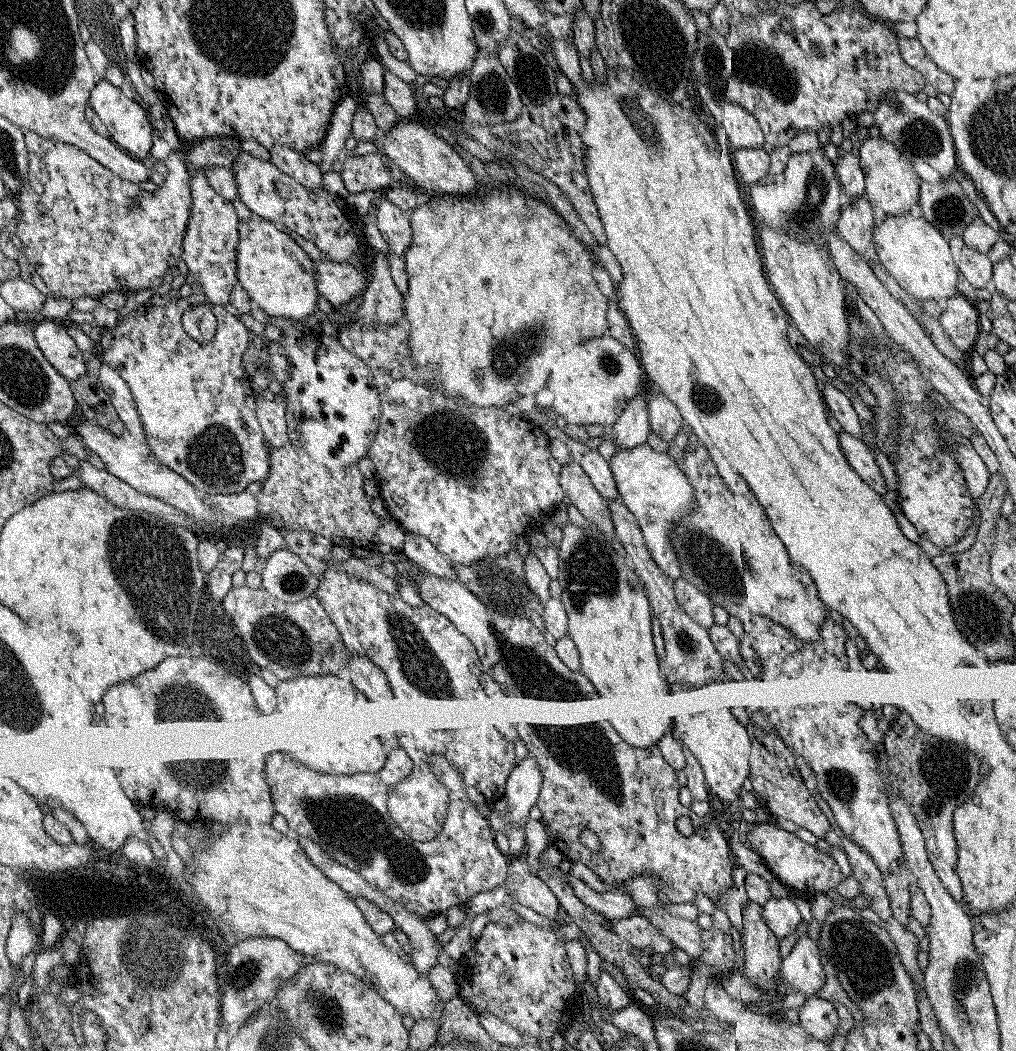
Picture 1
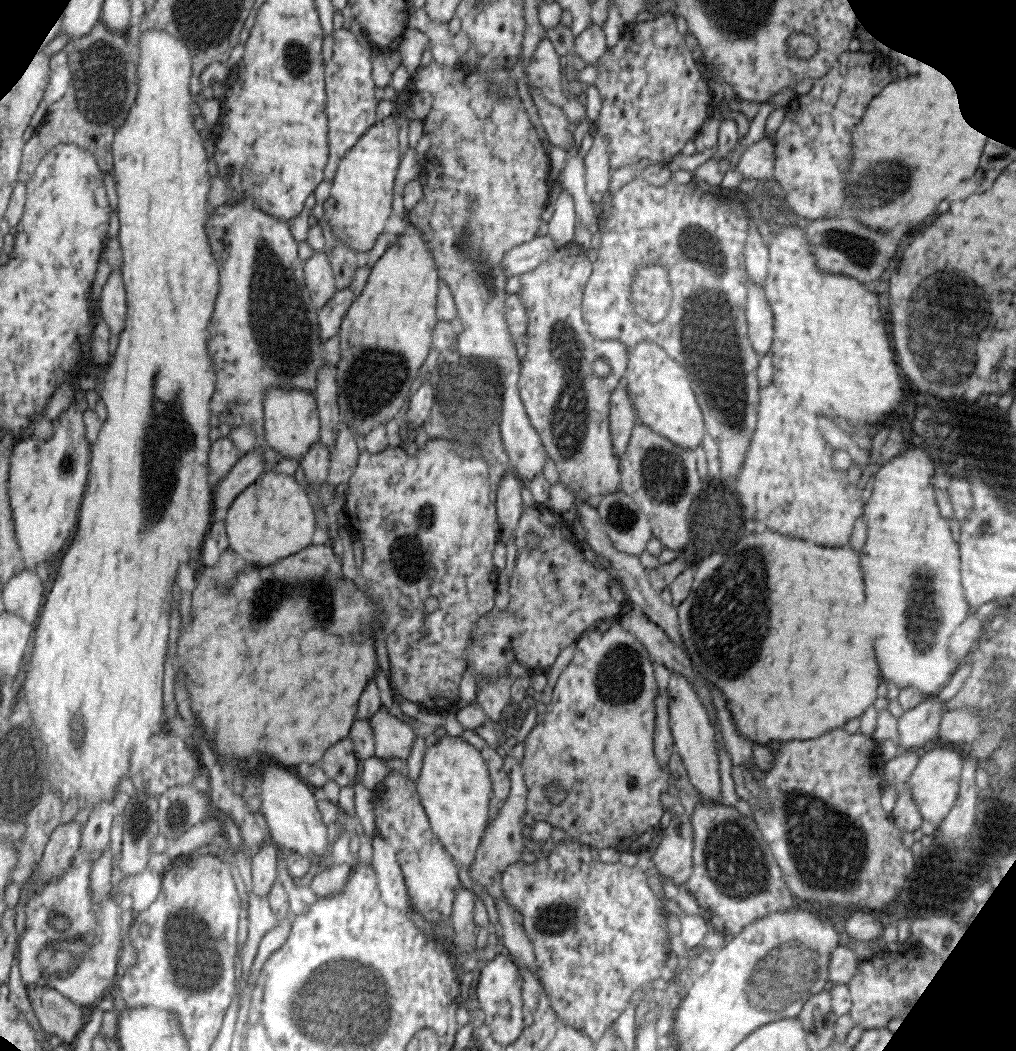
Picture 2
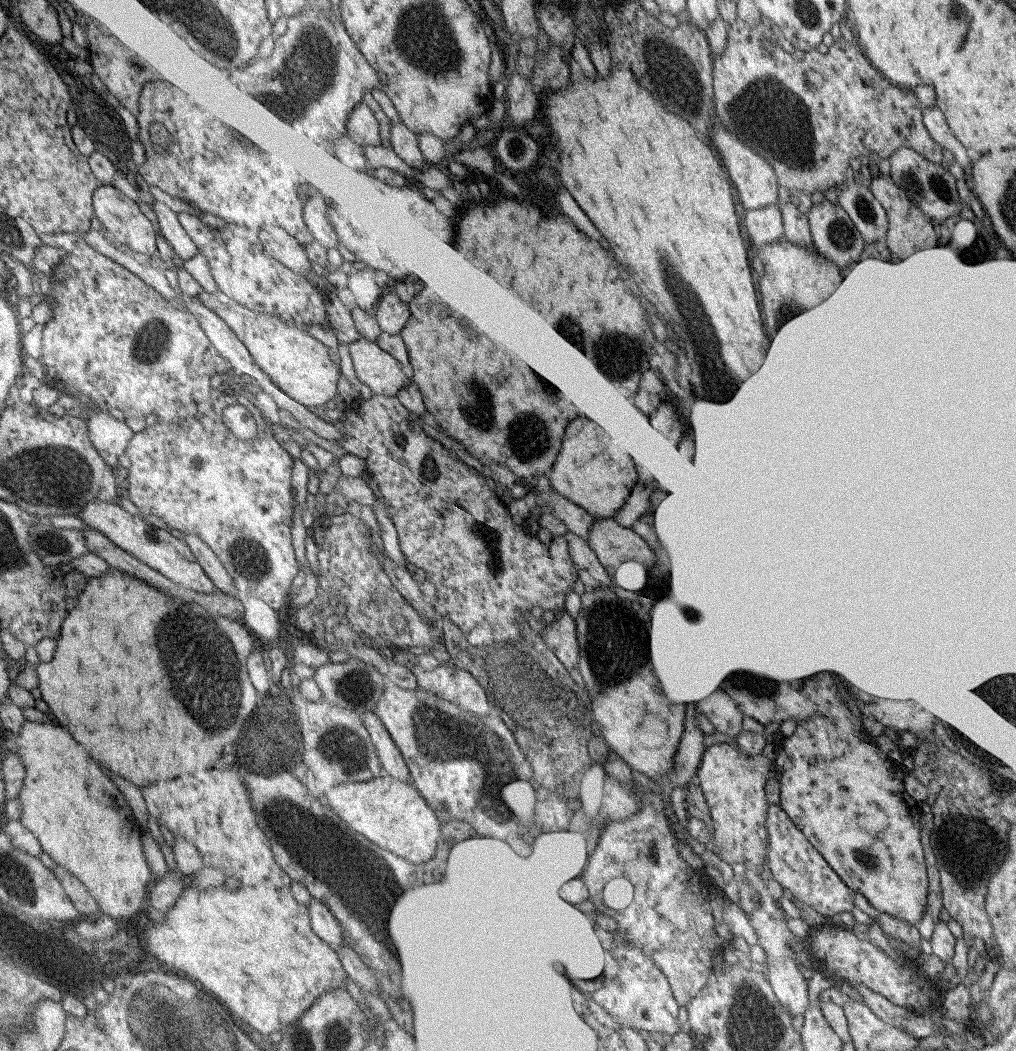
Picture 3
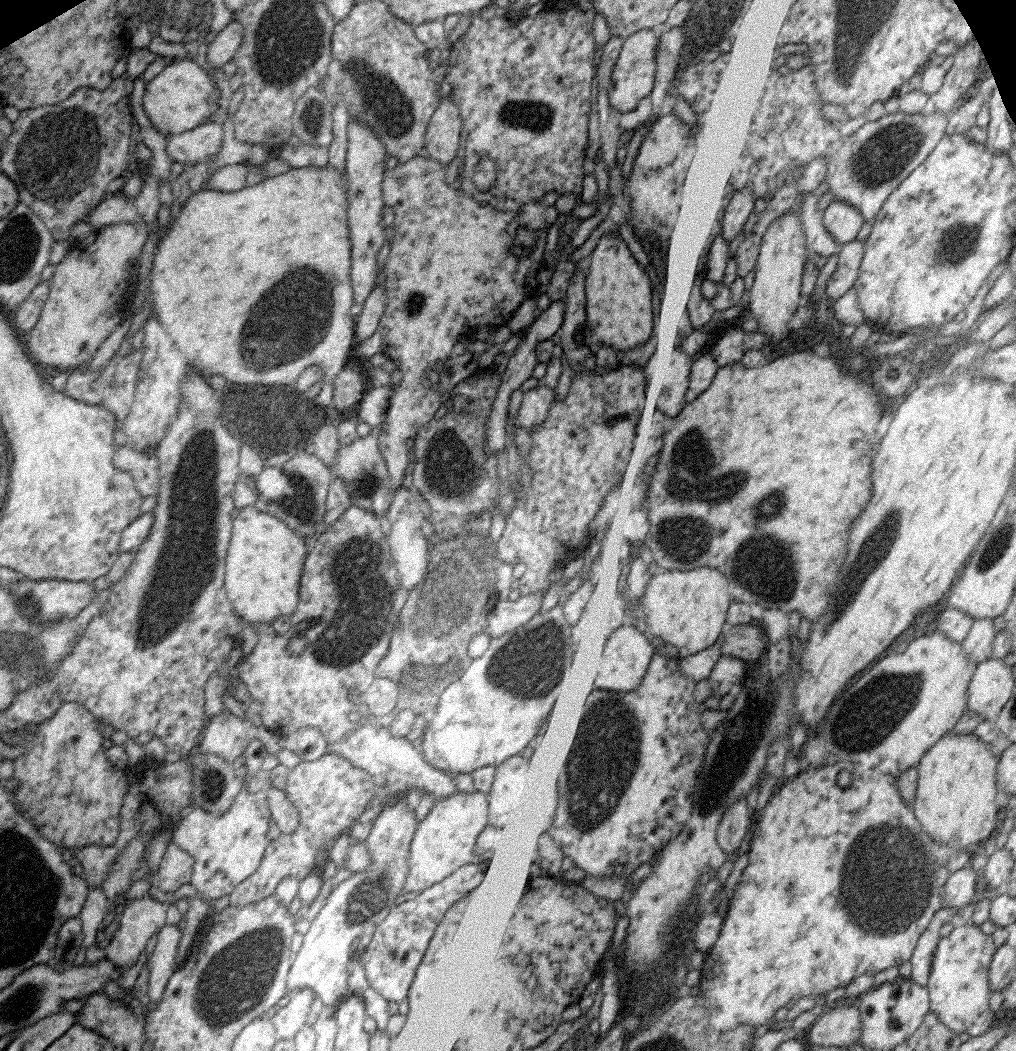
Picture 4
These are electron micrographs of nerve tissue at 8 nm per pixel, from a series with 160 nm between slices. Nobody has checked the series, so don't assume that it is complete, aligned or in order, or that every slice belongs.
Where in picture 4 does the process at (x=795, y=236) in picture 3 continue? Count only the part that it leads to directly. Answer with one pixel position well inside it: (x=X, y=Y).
(x=977, y=646)

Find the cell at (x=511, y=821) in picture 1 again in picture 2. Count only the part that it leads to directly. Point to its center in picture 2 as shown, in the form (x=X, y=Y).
(x=525, y=256)

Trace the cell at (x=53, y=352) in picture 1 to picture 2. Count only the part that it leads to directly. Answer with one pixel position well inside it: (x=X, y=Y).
(x=671, y=855)

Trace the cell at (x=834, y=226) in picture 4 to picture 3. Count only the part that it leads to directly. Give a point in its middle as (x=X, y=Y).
(x=363, y=129)

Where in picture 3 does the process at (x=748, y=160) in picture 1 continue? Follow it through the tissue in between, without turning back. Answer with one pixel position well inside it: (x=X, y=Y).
(x=765, y=226)

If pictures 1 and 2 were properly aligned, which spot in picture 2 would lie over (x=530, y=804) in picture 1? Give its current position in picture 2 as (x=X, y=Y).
(x=552, y=225)

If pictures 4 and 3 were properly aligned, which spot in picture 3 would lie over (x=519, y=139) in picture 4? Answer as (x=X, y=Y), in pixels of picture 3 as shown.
(x=156, y=371)

